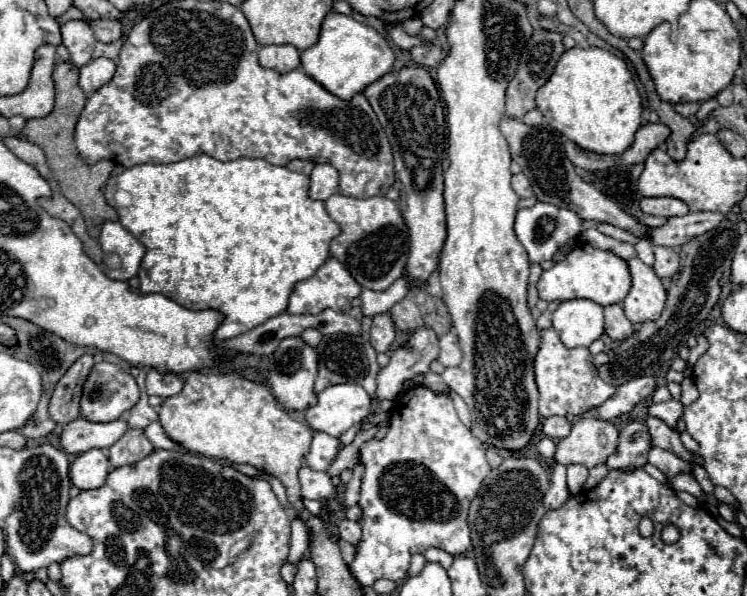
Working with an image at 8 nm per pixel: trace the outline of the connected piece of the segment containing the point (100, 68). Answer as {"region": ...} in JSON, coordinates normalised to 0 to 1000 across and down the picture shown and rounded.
{"region":[[[133,96],[133,99],[124,99],[119,109],[108,112],[108,129],[106,129],[106,143],[108,149],[122,159],[127,156],[135,143],[141,143],[151,122],[154,122],[154,102],[151,99],[143,99],[143,96]]]}

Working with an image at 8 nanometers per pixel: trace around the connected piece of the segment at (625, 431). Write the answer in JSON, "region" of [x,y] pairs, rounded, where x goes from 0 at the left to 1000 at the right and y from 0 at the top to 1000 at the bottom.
{"region":[[[845,706],[831,720],[826,757],[813,770],[815,787],[837,787],[837,784],[861,784],[866,777],[869,753],[874,750],[869,720],[858,706]]]}

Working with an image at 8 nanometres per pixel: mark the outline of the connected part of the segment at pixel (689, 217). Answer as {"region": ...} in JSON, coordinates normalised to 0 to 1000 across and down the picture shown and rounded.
{"region":[[[936,354],[936,357],[920,357],[917,364],[898,364],[893,367],[890,378],[874,381],[869,388],[869,404],[874,411],[914,411],[922,401],[957,384],[971,361],[965,357],[949,357],[949,354]]]}

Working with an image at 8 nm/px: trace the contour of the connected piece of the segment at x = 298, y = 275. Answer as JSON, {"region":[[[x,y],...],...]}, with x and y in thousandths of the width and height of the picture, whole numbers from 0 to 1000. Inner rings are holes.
{"region":[[[261,260],[248,270],[226,273],[226,277],[181,277],[175,284],[167,284],[157,297],[149,297],[141,312],[141,332],[158,359],[159,371],[175,394],[181,394],[197,418],[189,451],[186,451],[186,471],[189,471],[189,492],[218,492],[221,498],[237,505],[245,515],[253,518],[288,518],[301,529],[299,545],[290,552],[290,569],[309,569],[317,565],[349,542],[355,542],[360,532],[368,532],[379,525],[387,512],[387,498],[398,478],[398,471],[414,468],[438,435],[440,435],[440,411],[443,404],[456,391],[454,378],[438,361],[432,337],[419,337],[414,331],[414,310],[416,300],[406,290],[387,287],[384,280],[363,277],[352,267],[315,267],[296,273],[280,260]]]}

